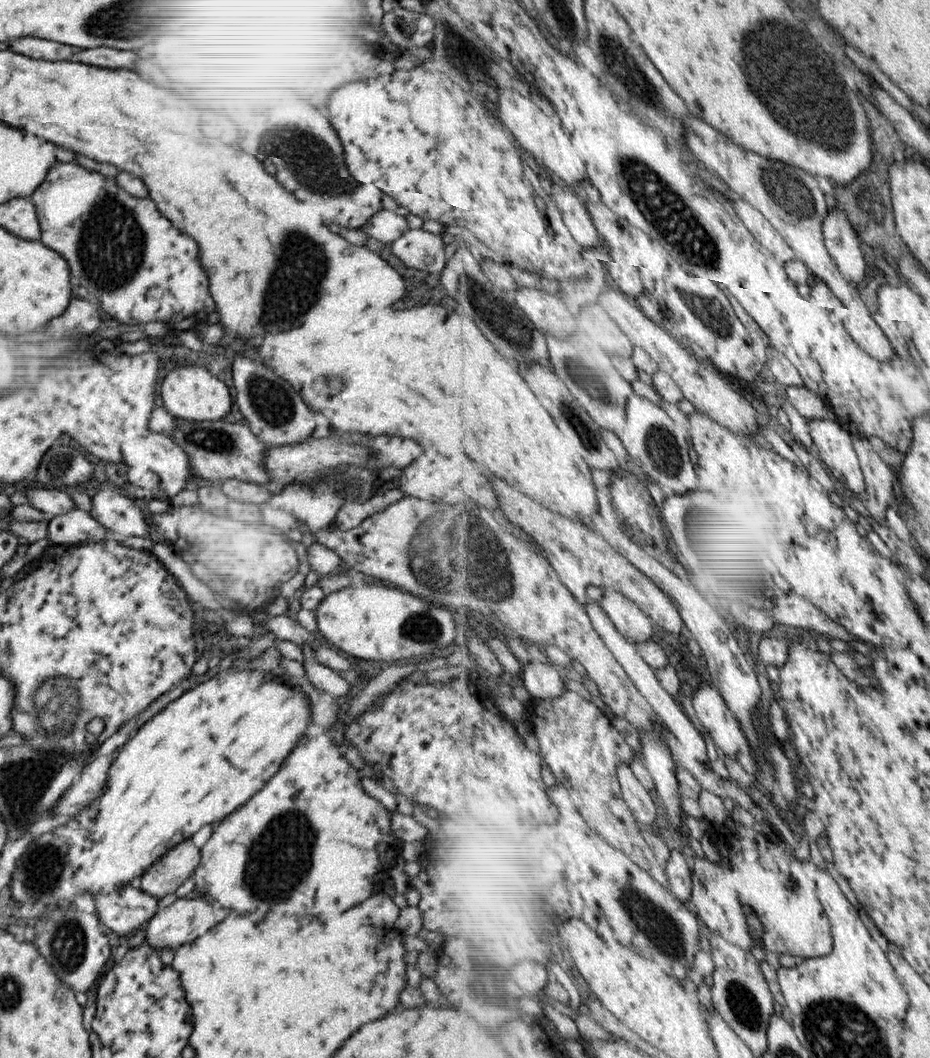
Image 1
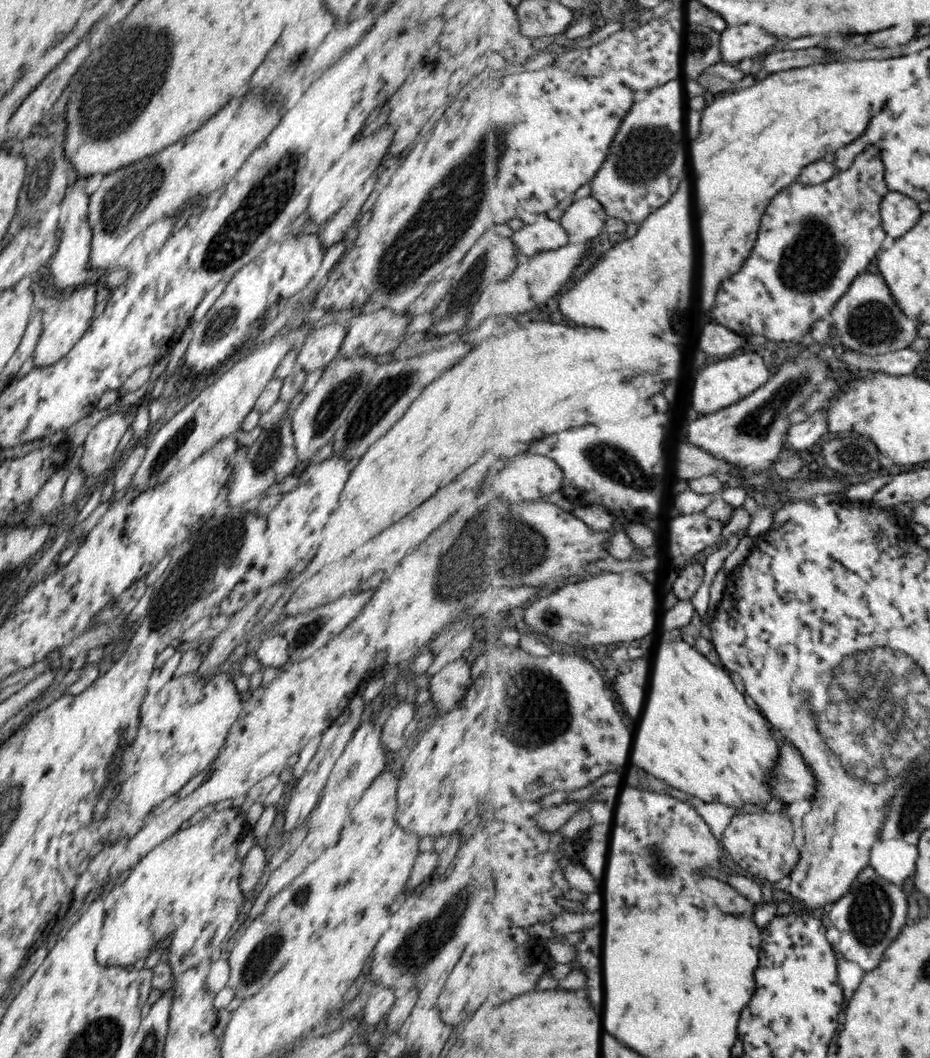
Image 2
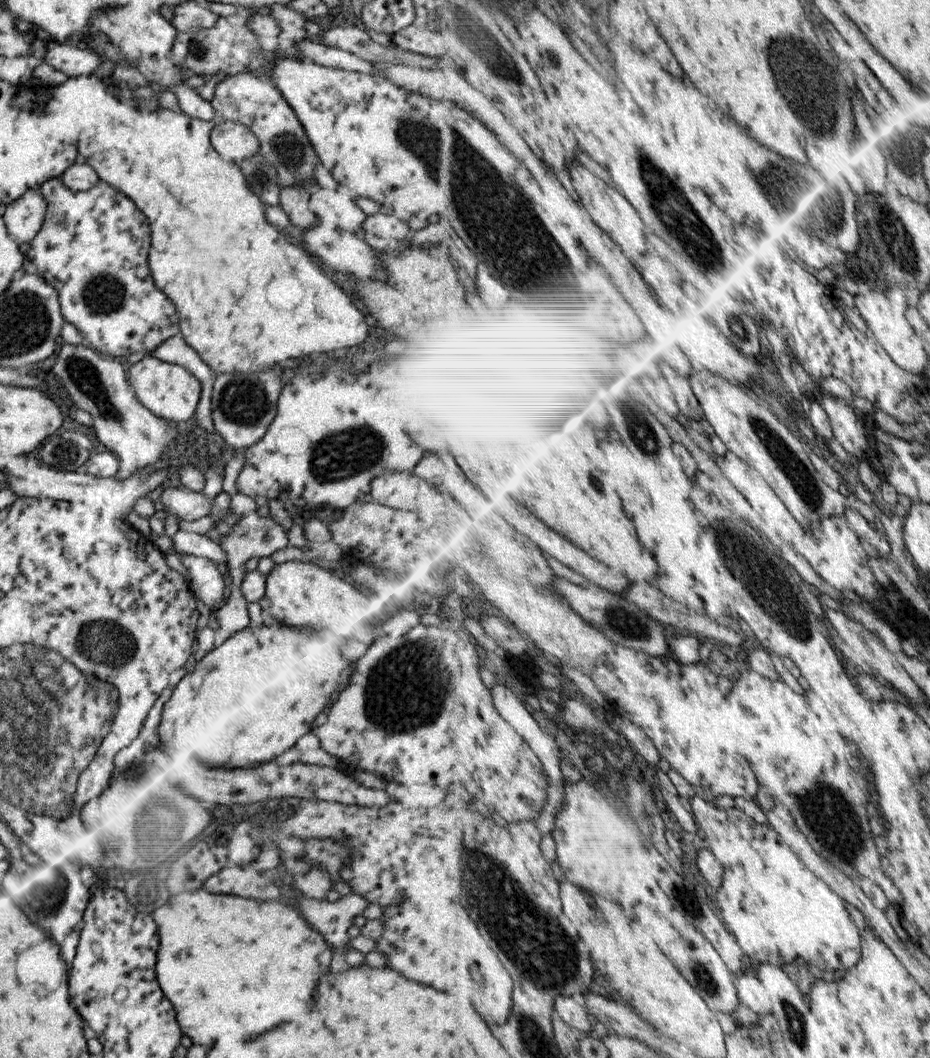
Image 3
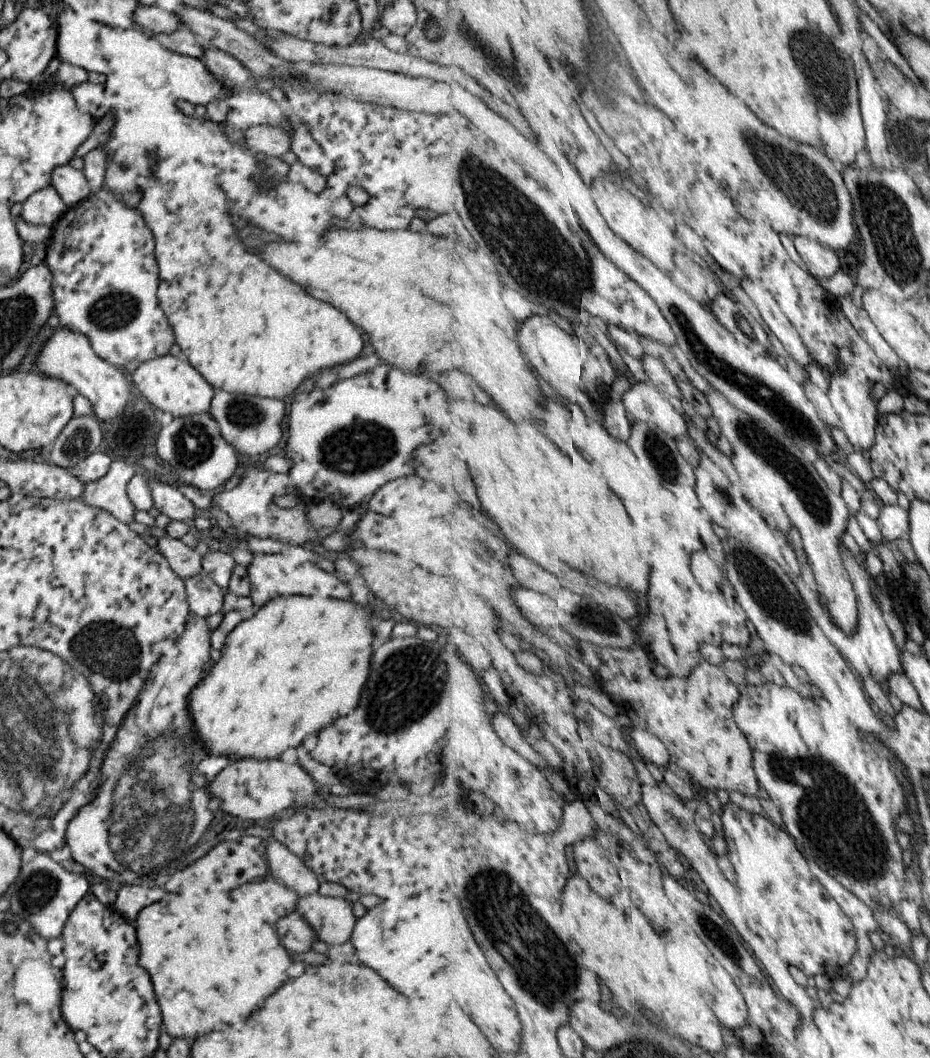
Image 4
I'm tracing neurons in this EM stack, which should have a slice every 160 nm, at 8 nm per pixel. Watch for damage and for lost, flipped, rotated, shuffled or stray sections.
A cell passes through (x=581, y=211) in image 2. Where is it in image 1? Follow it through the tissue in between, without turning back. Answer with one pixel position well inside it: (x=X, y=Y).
(x=385, y=227)

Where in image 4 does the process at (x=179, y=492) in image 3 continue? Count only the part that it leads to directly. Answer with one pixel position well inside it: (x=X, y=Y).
(x=167, y=500)

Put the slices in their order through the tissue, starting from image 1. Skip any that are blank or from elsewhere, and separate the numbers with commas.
1, 2, 3, 4

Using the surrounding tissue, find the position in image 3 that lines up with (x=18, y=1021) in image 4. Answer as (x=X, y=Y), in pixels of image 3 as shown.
(x=23, y=1006)

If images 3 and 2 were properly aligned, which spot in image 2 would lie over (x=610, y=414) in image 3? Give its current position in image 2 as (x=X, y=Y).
(x=332, y=422)

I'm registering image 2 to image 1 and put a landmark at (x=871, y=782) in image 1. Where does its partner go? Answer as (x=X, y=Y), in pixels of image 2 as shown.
(x=74, y=780)

